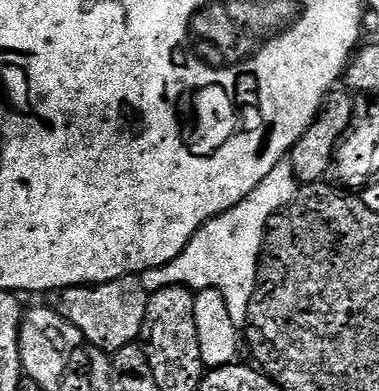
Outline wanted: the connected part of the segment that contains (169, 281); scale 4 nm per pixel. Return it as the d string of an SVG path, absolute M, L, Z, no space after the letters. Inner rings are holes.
M285 159L230 211L207 221L186 243L186 247L170 263L146 270L142 280L149 294L171 285L183 285L199 291L217 289L230 307L230 319L238 327L248 324L248 308L256 290L256 277L260 273L260 252L264 249L264 232L275 213L286 208L296 197L298 182L291 160Z

